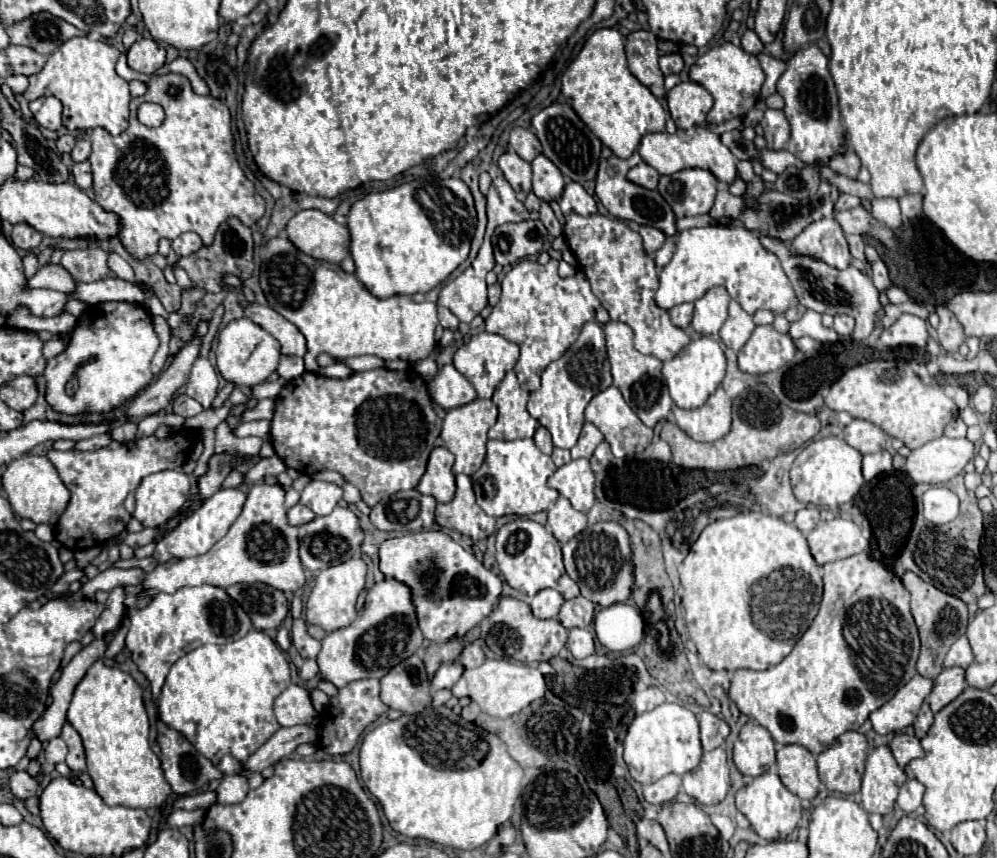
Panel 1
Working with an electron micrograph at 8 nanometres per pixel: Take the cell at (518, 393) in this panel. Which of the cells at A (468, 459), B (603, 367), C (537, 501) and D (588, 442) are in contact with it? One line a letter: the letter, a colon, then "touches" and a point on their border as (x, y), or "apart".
A: touches (496, 418)
B: touches (529, 412)
C: touches (510, 439)
D: apart

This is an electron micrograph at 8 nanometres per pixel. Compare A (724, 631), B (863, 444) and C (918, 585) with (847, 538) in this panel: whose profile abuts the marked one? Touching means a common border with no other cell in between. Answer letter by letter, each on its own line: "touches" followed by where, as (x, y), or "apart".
A: touches (813, 557)
B: apart
C: apart

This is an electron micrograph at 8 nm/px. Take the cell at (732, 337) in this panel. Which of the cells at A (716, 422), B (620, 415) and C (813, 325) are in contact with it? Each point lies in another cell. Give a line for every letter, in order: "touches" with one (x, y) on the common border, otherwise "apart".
A: apart
B: apart
C: apart

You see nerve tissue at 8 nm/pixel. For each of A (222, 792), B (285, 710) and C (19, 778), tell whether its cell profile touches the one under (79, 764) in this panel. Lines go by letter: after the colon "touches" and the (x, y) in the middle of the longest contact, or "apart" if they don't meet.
A: apart
B: apart
C: apart

